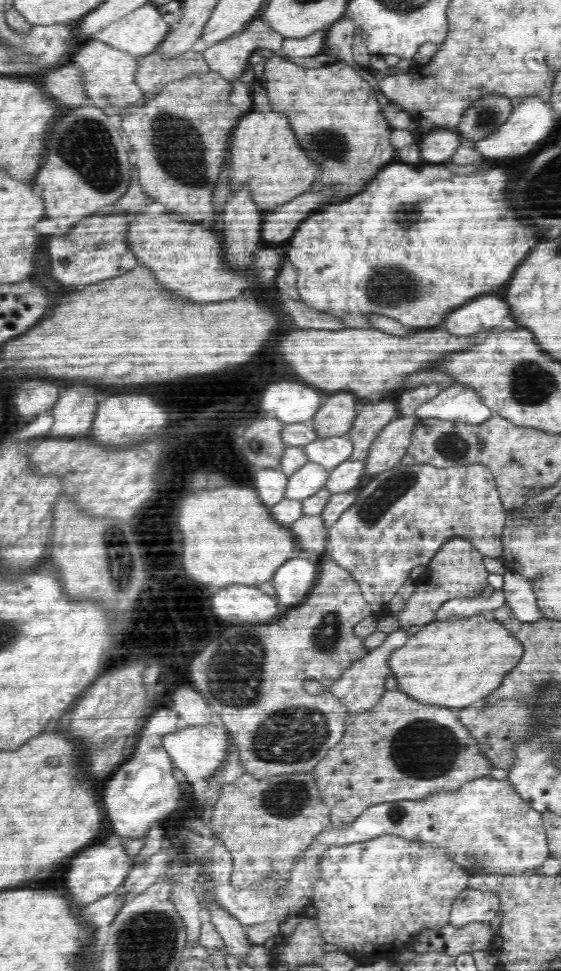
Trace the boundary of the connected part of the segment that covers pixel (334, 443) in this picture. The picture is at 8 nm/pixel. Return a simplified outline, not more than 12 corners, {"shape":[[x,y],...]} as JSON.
{"shape":[[348,433],[304,446],[308,461],[326,469],[346,462],[354,450]]}

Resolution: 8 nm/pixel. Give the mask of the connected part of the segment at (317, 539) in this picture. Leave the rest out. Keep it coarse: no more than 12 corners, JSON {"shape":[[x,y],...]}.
{"shape":[[320,515],[293,522],[299,549],[326,554],[329,529]]}

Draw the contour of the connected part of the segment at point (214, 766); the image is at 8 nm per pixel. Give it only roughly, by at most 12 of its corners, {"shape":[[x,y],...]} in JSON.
{"shape":[[216,720],[162,736],[188,783],[215,773],[232,750]]}

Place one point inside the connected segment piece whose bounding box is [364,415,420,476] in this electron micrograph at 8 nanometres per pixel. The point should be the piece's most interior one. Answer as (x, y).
(388, 448)

